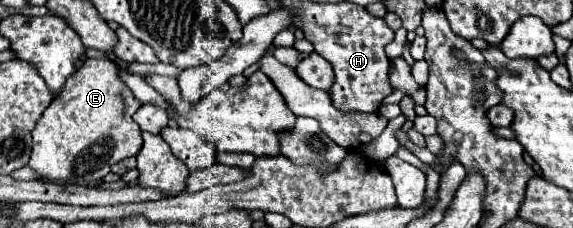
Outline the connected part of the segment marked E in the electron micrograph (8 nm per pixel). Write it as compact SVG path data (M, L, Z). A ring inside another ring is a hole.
M87 58L83 68L79 68L67 84L59 98L55 98L43 112L41 120L33 130L33 152L29 166L37 172L39 182L63 184L63 182L99 182L109 174L111 166L123 158L137 156L141 150L141 128L133 120L135 110L141 104L135 100L133 92L117 76L117 64L107 58Z

